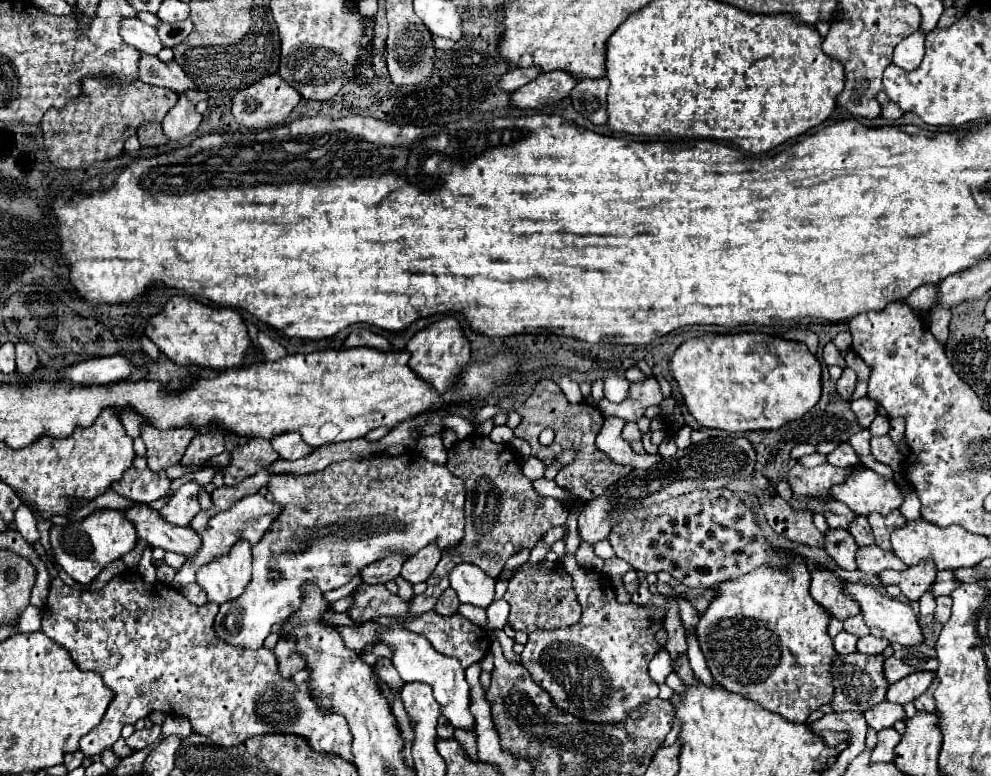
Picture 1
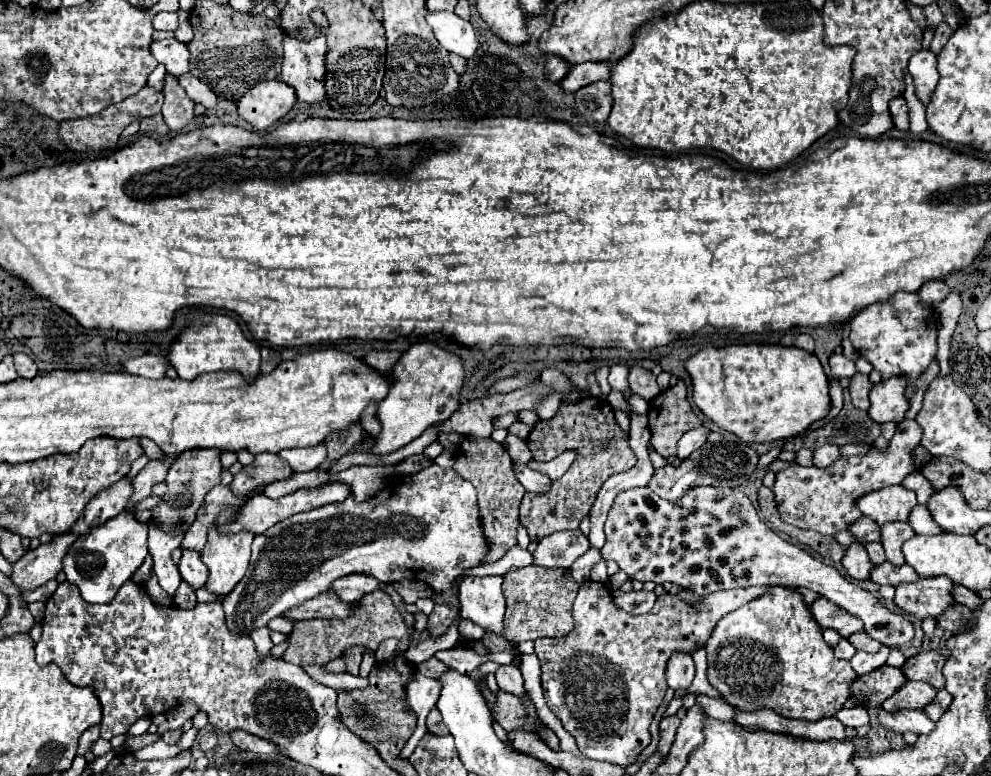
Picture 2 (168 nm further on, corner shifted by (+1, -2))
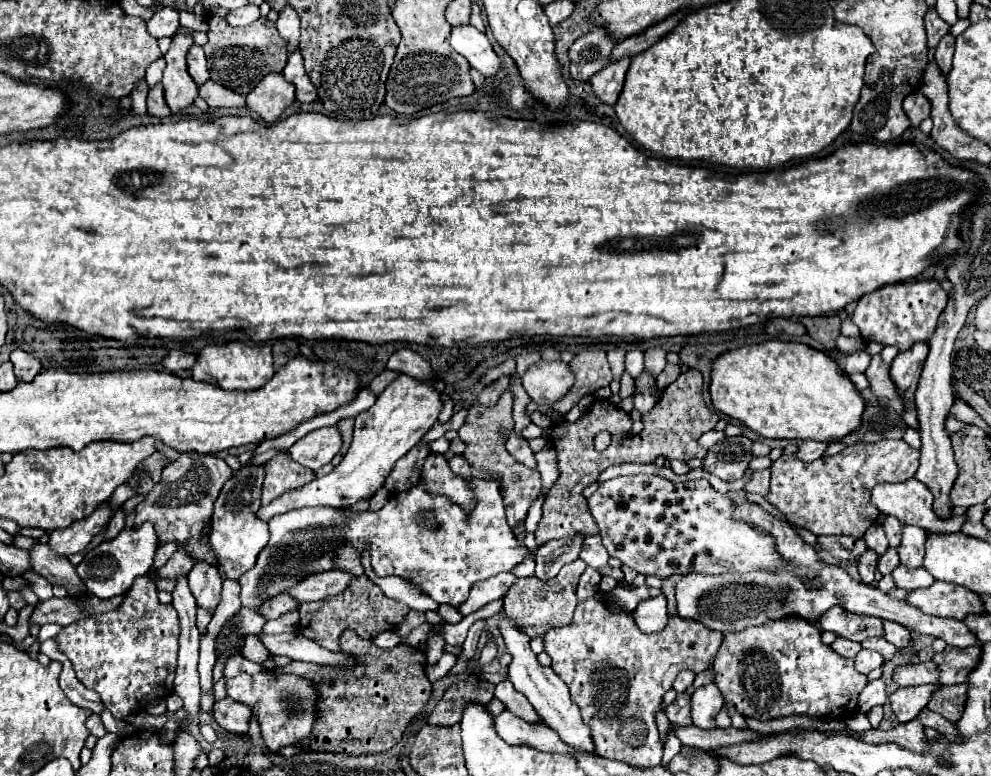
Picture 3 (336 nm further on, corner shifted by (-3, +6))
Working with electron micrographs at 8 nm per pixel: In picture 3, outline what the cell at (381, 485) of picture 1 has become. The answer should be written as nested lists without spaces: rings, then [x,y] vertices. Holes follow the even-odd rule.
[[[462,456],[450,458],[448,464],[456,476],[468,482],[476,498],[476,506],[470,512],[450,498],[428,494],[424,480],[420,480],[410,490],[392,494],[378,512],[364,510],[348,514],[346,508],[316,506],[272,518],[268,522],[270,540],[258,554],[256,566],[238,580],[242,586],[242,608],[258,610],[260,602],[286,592],[286,588],[296,586],[296,582],[302,582],[308,574],[334,570],[338,546],[352,546],[360,558],[368,550],[370,564],[378,576],[400,576],[416,584],[438,604],[450,606],[460,606],[460,602],[468,598],[474,582],[510,572],[530,550],[516,542],[514,532],[506,524],[498,484],[494,480],[474,478],[470,464]]]

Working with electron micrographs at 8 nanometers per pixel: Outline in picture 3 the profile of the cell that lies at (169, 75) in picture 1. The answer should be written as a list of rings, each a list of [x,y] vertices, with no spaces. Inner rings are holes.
[[[208,80],[204,82],[204,86],[198,86],[200,88],[200,96],[208,102],[208,106],[212,108],[232,108],[232,106],[244,106],[244,96]]]

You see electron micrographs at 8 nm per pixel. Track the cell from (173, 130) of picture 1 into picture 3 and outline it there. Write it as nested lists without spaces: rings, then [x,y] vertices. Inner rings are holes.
[[[174,34],[170,50],[164,54],[166,70],[164,70],[164,96],[166,104],[174,114],[188,108],[198,96],[198,86],[186,70],[186,52],[192,46],[192,40],[182,34]]]

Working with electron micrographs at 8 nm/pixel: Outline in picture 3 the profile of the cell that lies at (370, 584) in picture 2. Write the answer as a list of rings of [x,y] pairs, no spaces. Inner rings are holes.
[[[330,570],[330,572],[320,572],[304,578],[298,586],[290,588],[288,594],[294,596],[298,602],[312,602],[320,598],[330,598],[332,594],[340,594],[340,590],[348,588],[348,582],[352,582],[350,572],[342,570]]]

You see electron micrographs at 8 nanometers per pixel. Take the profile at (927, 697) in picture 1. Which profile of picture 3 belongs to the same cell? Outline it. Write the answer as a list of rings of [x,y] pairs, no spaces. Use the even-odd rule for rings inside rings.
[[[956,684],[956,686],[940,686],[930,702],[928,702],[928,708],[942,714],[946,720],[950,722],[956,722],[960,716],[962,716],[962,710],[964,710],[964,702],[966,702],[966,690],[968,686],[966,684]]]

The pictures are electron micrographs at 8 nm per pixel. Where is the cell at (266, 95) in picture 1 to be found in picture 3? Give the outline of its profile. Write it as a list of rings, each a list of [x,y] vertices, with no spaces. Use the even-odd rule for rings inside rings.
[[[268,74],[246,96],[246,106],[256,112],[264,122],[274,122],[296,100],[294,86],[282,74]]]

